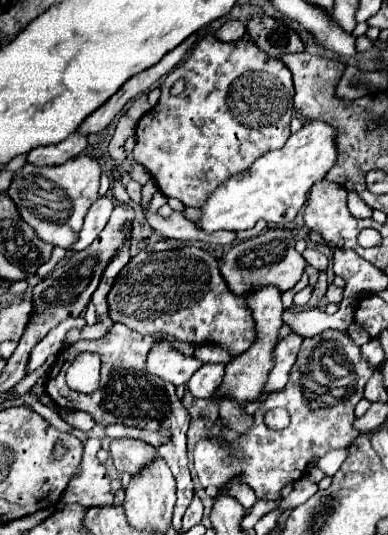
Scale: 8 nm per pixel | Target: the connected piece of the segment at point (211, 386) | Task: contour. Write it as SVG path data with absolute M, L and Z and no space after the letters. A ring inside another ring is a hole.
M204 364L188 382L188 390L196 398L210 398L224 380L224 364Z

